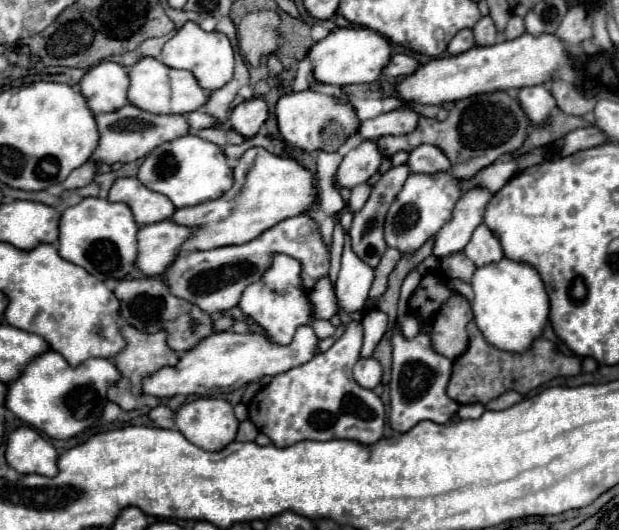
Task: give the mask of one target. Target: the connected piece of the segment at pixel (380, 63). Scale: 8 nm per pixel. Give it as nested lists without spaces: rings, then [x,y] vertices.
[[[348,27],[334,29],[328,37],[314,43],[306,55],[312,61],[314,79],[330,85],[356,85],[356,83],[374,83],[380,79],[380,71],[390,59],[390,43],[380,33],[366,27]]]

